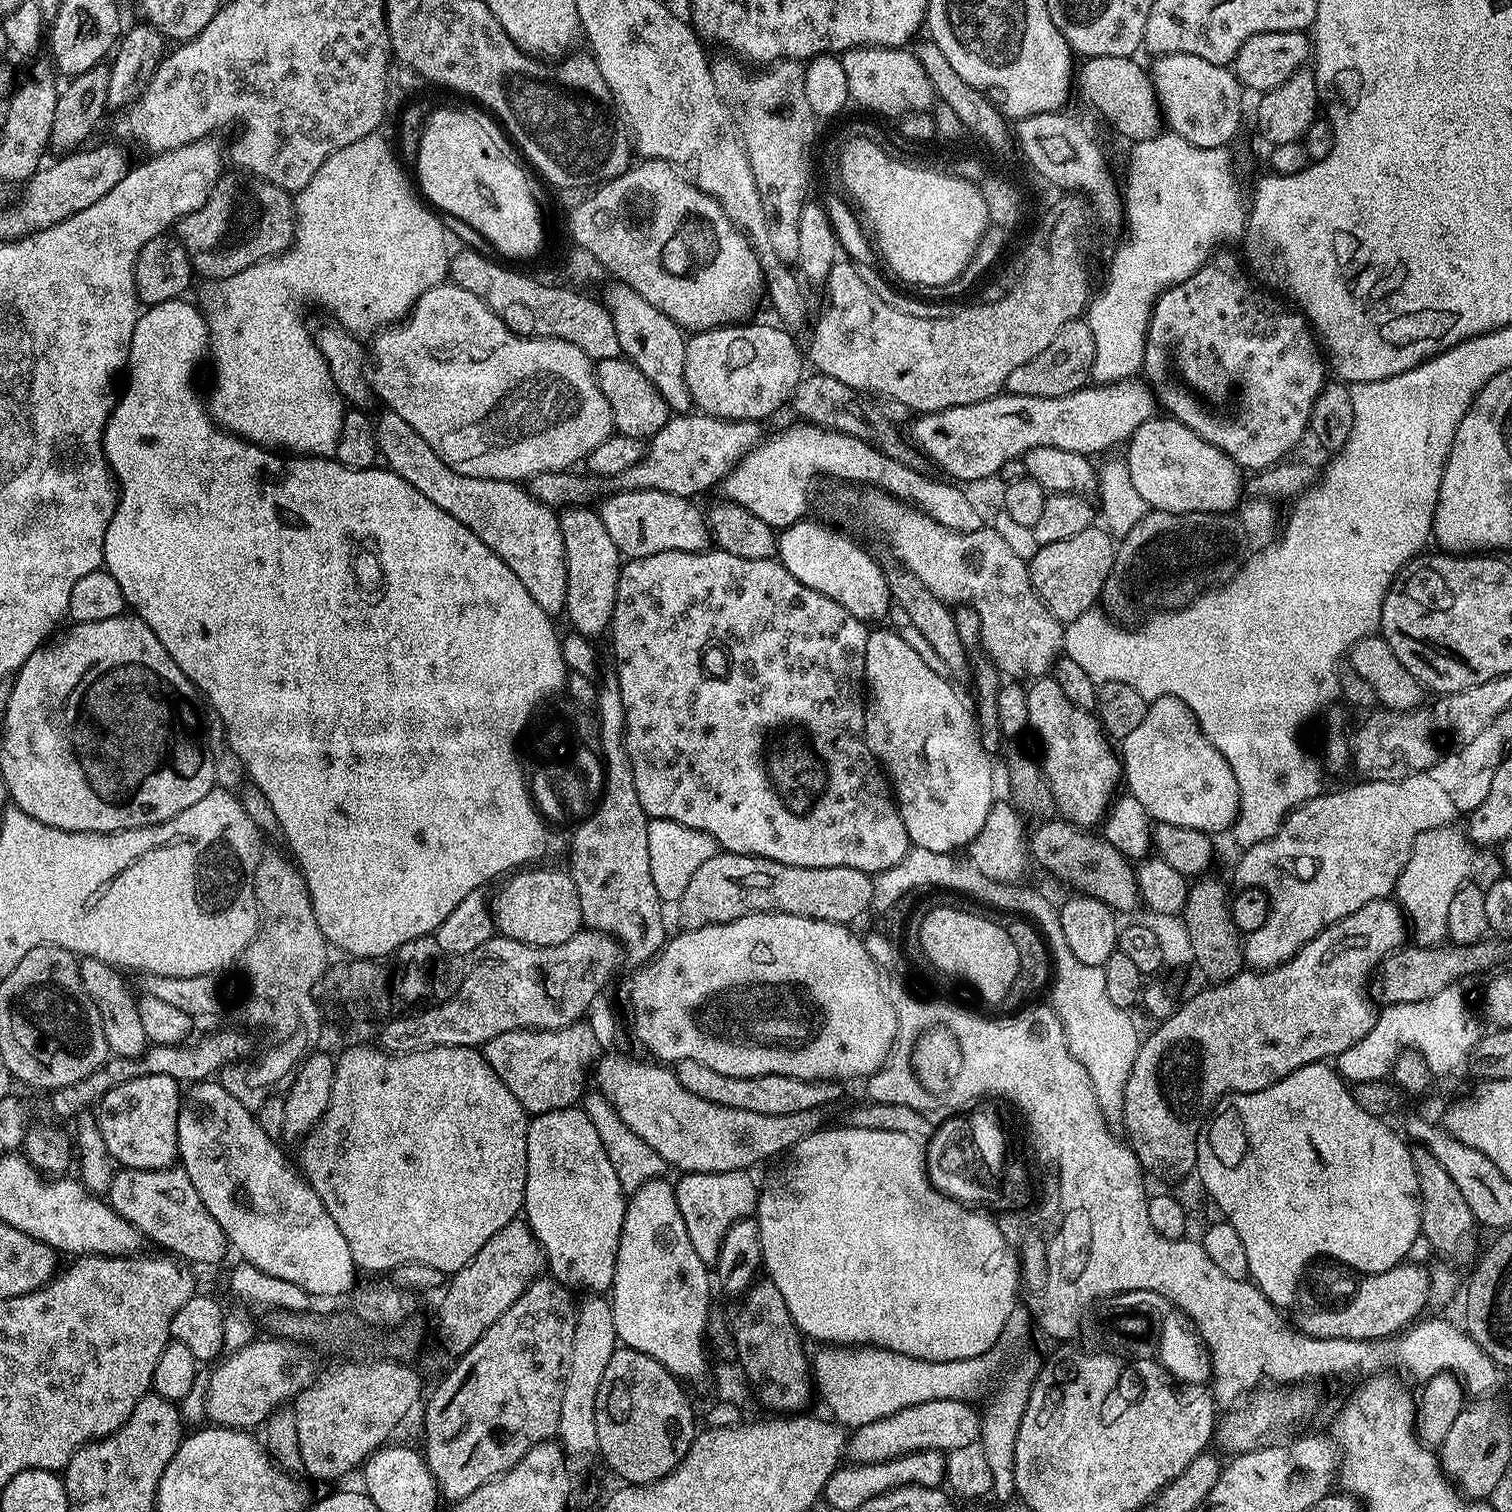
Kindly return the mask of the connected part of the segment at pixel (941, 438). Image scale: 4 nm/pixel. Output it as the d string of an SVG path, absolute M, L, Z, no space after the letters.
M1133 378L1119 380L1116 384L1085 386L1058 398L1039 398L1003 392L982 402L923 413L915 419L917 421L912 428L912 434L915 438L913 441L929 461L934 460L951 479L966 483L999 475L1006 462L1022 458L1030 449L1036 449L1038 446L1054 446L1056 449L1080 452L1091 457L1092 452L1104 452L1115 444L1123 445L1131 440L1138 426L1153 419L1157 412L1158 401L1152 389L1143 379Z

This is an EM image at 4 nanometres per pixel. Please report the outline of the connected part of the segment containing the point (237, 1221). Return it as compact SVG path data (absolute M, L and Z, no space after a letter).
M217 1081L193 1083L180 1101L178 1146L179 1163L190 1182L194 1182L198 1198L202 1198L206 1210L210 1210L214 1222L222 1226L229 1245L243 1263L280 1278L282 1282L292 1282L312 1298L340 1296L357 1287L358 1269L354 1258L350 1258L350 1246L346 1246L342 1230L338 1230L334 1218L330 1218L308 1181L293 1165L293 1169L288 1165L279 1148L281 1145L262 1130L249 1105L238 1102Z

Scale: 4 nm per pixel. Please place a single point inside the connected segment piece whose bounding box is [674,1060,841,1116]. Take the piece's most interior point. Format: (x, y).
(772, 1094)

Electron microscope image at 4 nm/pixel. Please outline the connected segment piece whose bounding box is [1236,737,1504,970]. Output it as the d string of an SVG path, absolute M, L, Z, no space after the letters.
M1471 737L1467 742L1461 743L1457 752L1441 755L1438 763L1433 768L1426 772L1419 772L1418 774L1410 774L1401 780L1364 780L1363 782L1356 782L1360 784L1352 784L1349 788L1344 788L1341 792L1323 793L1322 799L1307 800L1305 804L1298 808L1293 808L1288 814L1288 819L1285 820L1284 825L1277 830L1276 835L1266 838L1262 842L1258 842L1254 846L1243 849L1239 854L1240 861L1237 862L1236 876L1241 881L1241 885L1249 888L1261 888L1268 895L1268 917L1266 922L1262 922L1261 928L1247 933L1246 939L1243 941L1242 947L1244 949L1244 963L1252 970L1267 970L1276 968L1279 964L1284 964L1290 960L1294 954L1298 954L1298 950L1302 950L1302 946L1306 946L1309 937L1314 937L1322 930L1326 930L1332 924L1337 924L1342 918L1346 918L1350 914L1354 914L1358 910L1362 910L1362 906L1366 906L1366 902L1374 902L1375 900L1382 900L1391 897L1396 890L1396 883L1402 874L1402 870L1406 866L1406 862L1410 858L1410 850L1414 838L1418 838L1418 834L1422 834L1426 830L1434 830L1435 828L1449 827L1450 822L1455 818L1459 812L1463 814L1470 814L1476 809L1476 805L1480 797L1490 794L1490 782L1494 782L1494 770L1498 770L1498 766L1502 762L1504 752L1488 752L1488 748L1480 748L1480 744L1484 744L1484 740L1478 740Z

